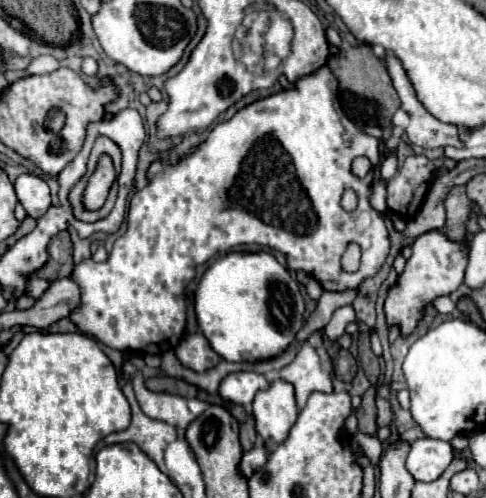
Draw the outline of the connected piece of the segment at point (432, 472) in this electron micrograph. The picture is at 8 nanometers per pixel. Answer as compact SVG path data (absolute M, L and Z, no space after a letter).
M434 438L414 440L406 458L406 468L420 482L436 480L452 462L454 448L448 442Z

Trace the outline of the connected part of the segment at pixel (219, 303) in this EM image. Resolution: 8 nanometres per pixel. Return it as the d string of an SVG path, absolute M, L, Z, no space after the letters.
M230 252L218 258L204 272L194 296L200 330L212 350L228 362L276 358L286 352L304 324L304 298L298 282L268 252Z

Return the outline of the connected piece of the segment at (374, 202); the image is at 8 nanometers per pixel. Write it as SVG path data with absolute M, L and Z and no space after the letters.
M382 178L374 180L372 184L372 194L370 194L370 204L374 210L384 213L387 210L387 190L386 182Z

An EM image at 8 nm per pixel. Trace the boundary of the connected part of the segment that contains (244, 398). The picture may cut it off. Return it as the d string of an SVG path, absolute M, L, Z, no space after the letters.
M236 372L228 374L220 384L220 396L222 400L230 400L234 404L246 406L252 404L258 390L268 388L268 380L262 374L256 372Z

